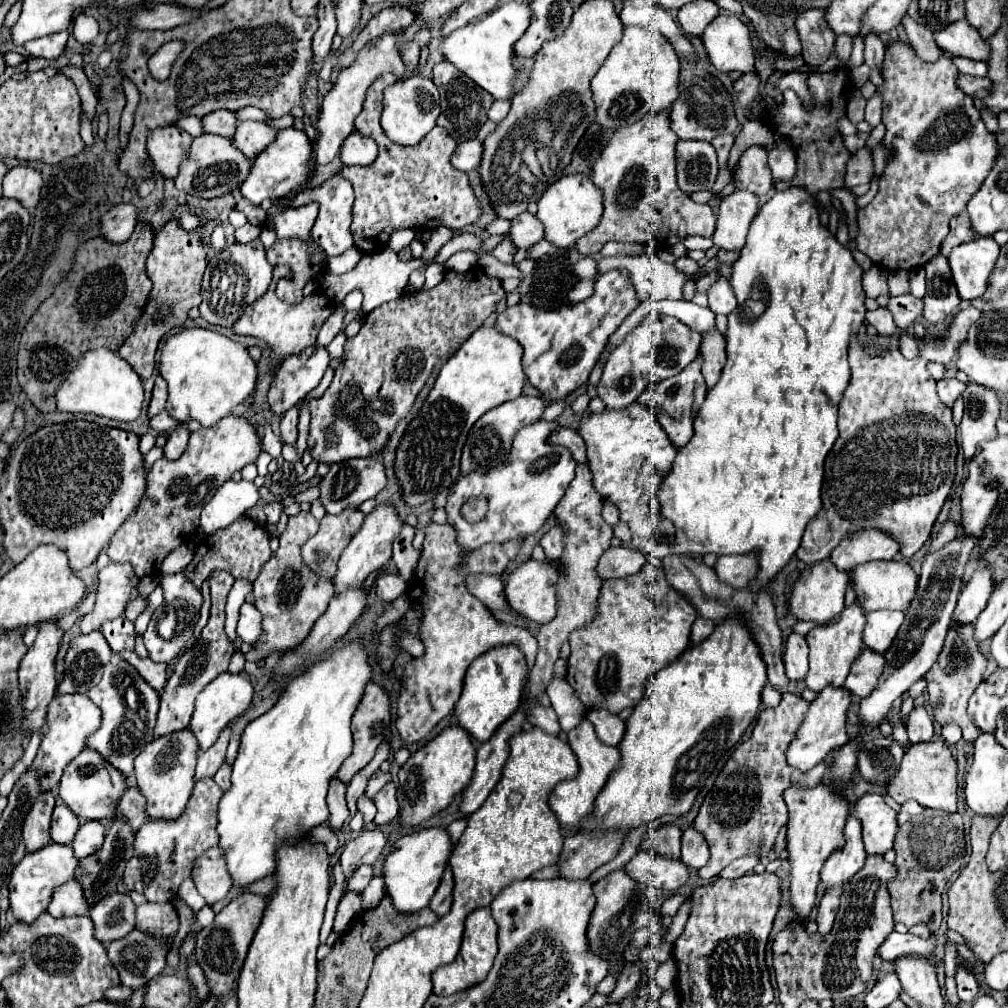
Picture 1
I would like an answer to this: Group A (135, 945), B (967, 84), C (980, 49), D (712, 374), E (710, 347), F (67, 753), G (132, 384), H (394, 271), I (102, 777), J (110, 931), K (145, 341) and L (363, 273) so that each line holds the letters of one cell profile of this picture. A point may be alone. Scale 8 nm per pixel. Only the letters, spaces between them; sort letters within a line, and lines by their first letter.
A
B
C
D E
F
G
H L
I
J
K

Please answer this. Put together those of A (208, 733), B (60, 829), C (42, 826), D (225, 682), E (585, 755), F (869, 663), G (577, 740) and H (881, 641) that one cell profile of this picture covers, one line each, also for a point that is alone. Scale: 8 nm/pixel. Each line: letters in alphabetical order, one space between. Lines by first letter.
A D
B
C
E G
F
H

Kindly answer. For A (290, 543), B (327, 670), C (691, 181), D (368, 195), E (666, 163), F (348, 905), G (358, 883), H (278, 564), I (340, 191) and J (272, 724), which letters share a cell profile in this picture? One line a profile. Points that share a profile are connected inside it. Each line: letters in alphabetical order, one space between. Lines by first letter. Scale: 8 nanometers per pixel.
A H
B J
C
D
E
F
G
I

